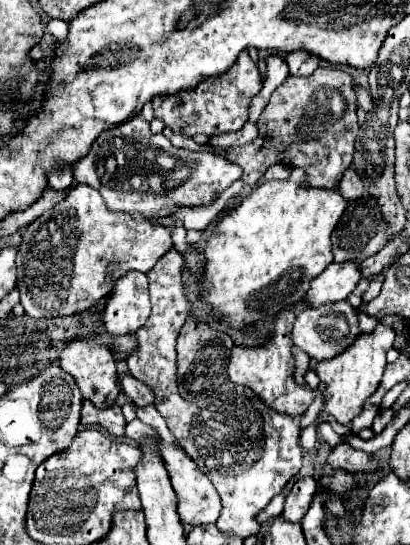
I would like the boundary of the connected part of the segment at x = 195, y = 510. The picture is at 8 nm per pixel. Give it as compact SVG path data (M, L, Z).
M164 441L158 443L158 449L162 453L162 459L166 461L166 469L170 473L170 479L172 479L172 487L180 499L180 505L178 505L178 515L182 519L182 523L186 525L208 525L208 523L216 523L218 515L220 515L220 509L222 509L222 503L220 503L220 497L212 485L212 481L198 469L198 465L194 465L194 461L182 451L182 449L176 449L174 445L168 445Z

